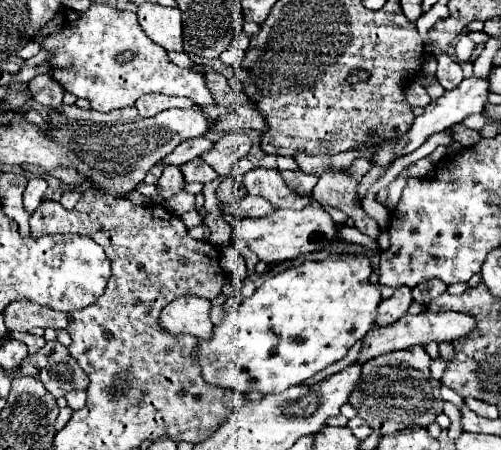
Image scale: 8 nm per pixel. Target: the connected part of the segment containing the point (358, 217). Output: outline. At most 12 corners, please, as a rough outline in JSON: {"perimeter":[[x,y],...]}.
{"perimeter":[[328,170],[312,200],[346,212],[362,234],[378,240],[380,228],[364,214],[356,186]]}

